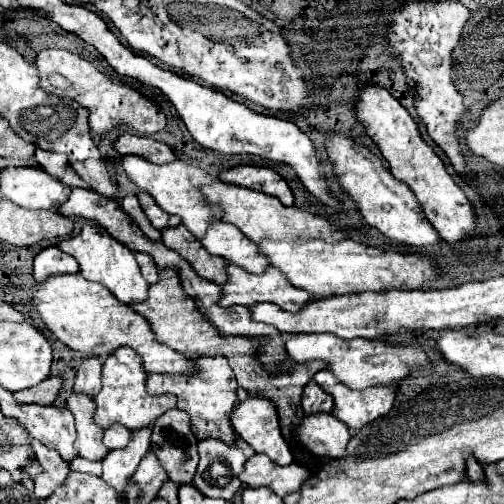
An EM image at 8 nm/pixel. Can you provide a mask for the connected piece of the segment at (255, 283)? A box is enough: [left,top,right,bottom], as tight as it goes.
[221,265,313,313]

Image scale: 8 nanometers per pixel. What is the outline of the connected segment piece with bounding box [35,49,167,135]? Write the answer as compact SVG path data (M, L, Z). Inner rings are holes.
M45 49L37 55L37 71L41 79L41 87L47 93L53 93L57 97L71 97L77 99L83 107L89 109L89 125L93 135L105 135L113 131L115 127L127 125L133 131L141 135L151 135L161 131L167 121L165 115L139 91L123 85L123 83L113 83L109 77L105 77L97 67L85 59L81 59L75 53L63 51L63 49Z

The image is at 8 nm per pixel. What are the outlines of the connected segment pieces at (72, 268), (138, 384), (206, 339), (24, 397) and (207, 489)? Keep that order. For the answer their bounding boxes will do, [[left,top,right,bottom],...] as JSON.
[[33,247,79,283],[95,347,177,431],[133,269,325,473],[15,375,63,405],[193,439,245,501]]

